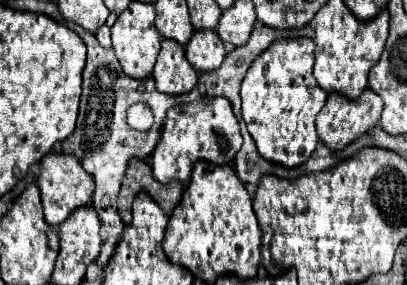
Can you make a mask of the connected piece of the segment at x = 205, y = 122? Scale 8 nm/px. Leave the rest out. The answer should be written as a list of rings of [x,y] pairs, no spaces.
[[[212,97],[192,101],[188,105],[176,105],[168,111],[160,143],[152,153],[152,171],[160,183],[170,183],[172,179],[188,183],[196,161],[228,165],[234,161],[240,147],[240,125],[232,113],[232,105],[228,103],[228,99]]]

